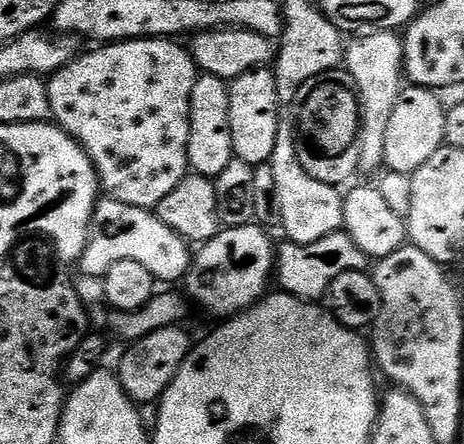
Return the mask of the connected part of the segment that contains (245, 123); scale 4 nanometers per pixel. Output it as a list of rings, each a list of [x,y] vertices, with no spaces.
[[[273,69],[250,70],[229,83],[230,88],[230,131],[234,145],[234,157],[239,162],[247,162],[249,166],[259,166],[262,162],[269,162],[272,148],[276,148],[276,132],[278,131],[278,93]]]

